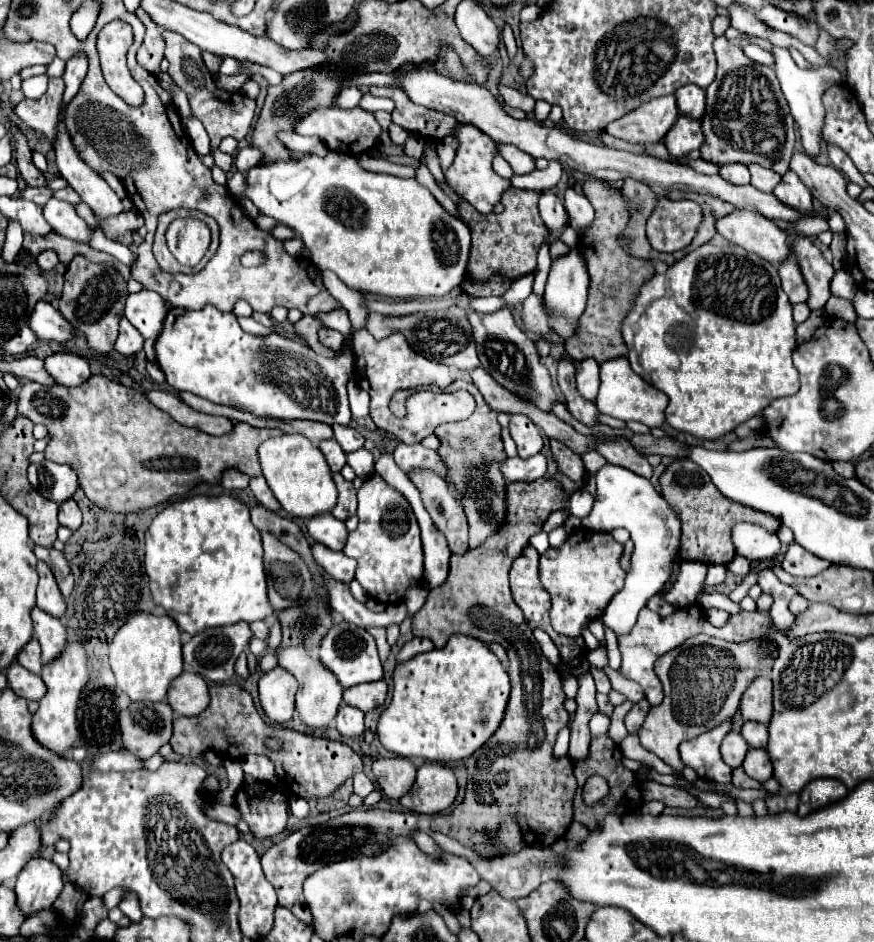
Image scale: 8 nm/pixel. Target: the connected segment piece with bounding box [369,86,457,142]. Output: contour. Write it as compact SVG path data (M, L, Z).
M371 86L369 92L373 96L391 98L395 102L395 110L391 114L393 122L403 126L409 132L415 132L423 138L435 138L435 142L439 142L441 138L451 136L455 132L455 126L457 126L455 118L409 102L409 98L399 88Z

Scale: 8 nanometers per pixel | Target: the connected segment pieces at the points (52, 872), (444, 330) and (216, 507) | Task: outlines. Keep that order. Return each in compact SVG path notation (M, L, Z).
M33 858L17 876L15 894L19 908L31 916L53 906L63 890L63 872L57 864L45 858Z
M451 306L445 312L417 312L417 314L407 314L407 316L385 316L385 314L371 312L367 330L379 340L399 332L405 336L411 350L415 350L417 354L421 354L423 358L427 358L431 362L455 366L455 368L467 370L467 372L481 364L477 358L473 330L471 330L467 312L461 306Z
M193 496L169 504L155 516L147 528L145 570L151 584L153 600L167 610L181 630L191 636L213 626L235 624L239 620L255 622L273 614L267 598L267 574L263 566L261 532L251 524L249 508L233 496Z

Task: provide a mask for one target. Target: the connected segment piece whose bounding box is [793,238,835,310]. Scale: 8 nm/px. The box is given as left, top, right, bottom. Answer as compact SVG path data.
M795 238L793 244L795 244L793 252L797 256L797 262L801 266L805 282L809 286L809 302L807 304L811 310L819 310L825 306L825 302L831 296L829 284L831 284L835 270L829 262L825 262L819 248L809 238Z

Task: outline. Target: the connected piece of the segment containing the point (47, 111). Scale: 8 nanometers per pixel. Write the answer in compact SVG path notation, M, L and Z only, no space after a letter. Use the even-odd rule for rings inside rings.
M49 78L49 88L39 100L21 100L15 106L15 114L33 130L39 130L53 142L55 126L57 126L57 114L61 108L63 98L63 78Z

